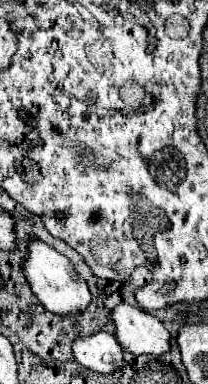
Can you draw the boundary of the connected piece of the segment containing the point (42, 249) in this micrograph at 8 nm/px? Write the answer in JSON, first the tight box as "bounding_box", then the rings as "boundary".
{"bounding_box":[22,240,92,316],"boundary":[[[32,240],[30,248],[28,248],[28,258],[22,264],[22,268],[26,272],[32,292],[38,296],[38,300],[42,302],[42,306],[48,312],[54,312],[60,316],[76,316],[90,306],[92,294],[90,294],[86,282],[74,272],[74,266],[70,264],[70,260],[64,254],[50,248],[48,244],[44,244],[40,240]]]}

